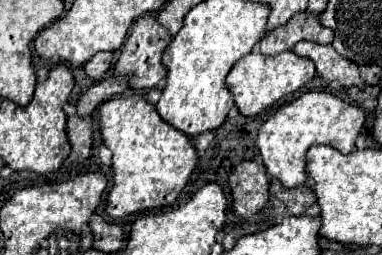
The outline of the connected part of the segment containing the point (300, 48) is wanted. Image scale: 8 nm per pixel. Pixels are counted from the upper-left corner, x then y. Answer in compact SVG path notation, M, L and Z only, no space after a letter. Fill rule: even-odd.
M297 42L293 48L295 54L307 56L315 62L317 72L327 80L339 80L341 86L359 86L365 88L365 80L359 74L359 66L353 60L345 60L331 44L323 46L317 42Z

